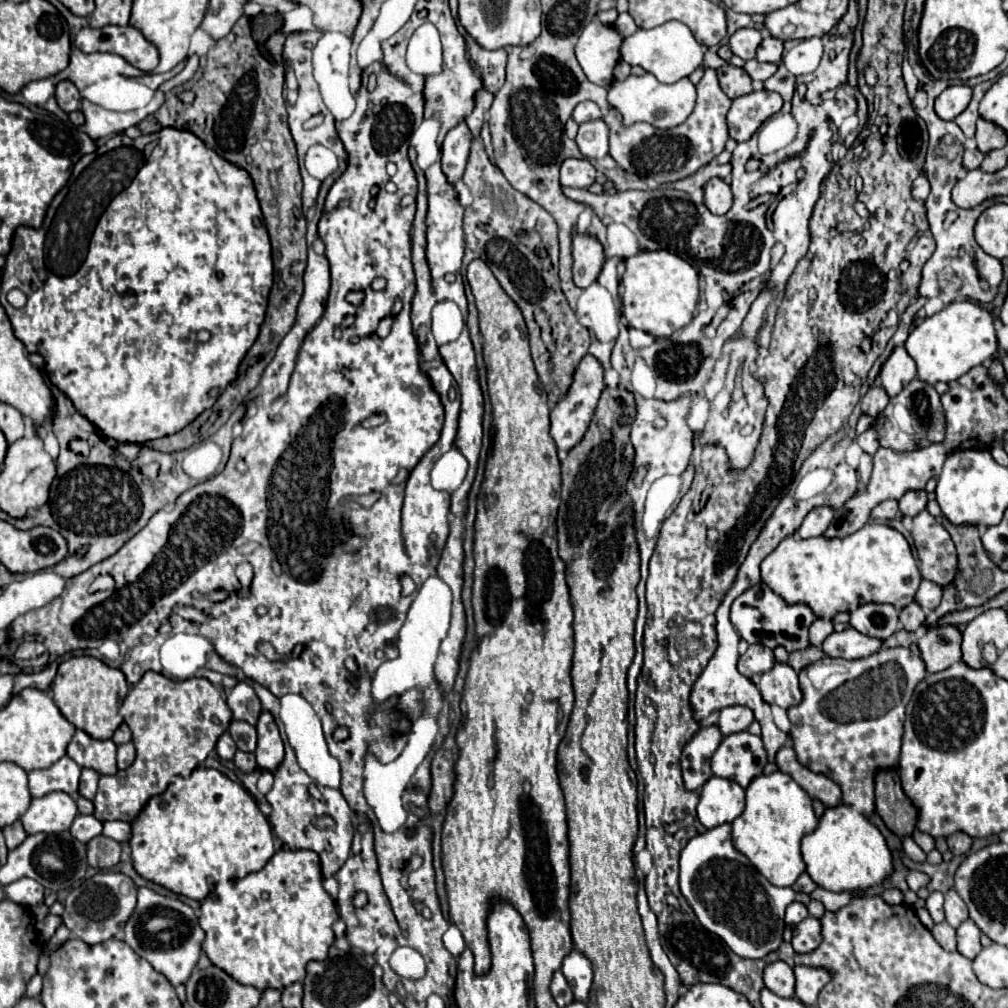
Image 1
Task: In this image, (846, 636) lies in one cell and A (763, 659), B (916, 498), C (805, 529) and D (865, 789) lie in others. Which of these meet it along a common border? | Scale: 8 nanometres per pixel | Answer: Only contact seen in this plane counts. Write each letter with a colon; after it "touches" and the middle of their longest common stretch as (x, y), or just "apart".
A: apart
B: apart
C: apart
D: touches (864, 657)

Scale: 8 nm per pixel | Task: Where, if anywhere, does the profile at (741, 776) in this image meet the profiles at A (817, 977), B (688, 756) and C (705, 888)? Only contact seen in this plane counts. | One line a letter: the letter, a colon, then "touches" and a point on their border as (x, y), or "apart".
A: apart
B: touches (712, 756)
C: apart

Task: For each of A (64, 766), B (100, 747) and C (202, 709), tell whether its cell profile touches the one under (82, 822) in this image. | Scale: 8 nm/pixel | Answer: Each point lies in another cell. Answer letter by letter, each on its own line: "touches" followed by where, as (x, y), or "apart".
A: apart
B: apart
C: touches (97, 819)

